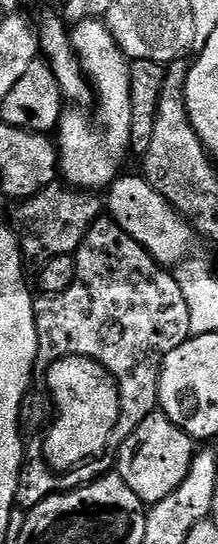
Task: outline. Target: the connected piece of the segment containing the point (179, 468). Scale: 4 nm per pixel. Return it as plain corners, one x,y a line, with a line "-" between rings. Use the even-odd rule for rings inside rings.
155,414
144,418
140,426
117,449
117,475
128,482
128,490
136,494
147,506
159,504
172,490
176,490
188,478
188,470
196,455
196,442
184,429
176,426
166,416

